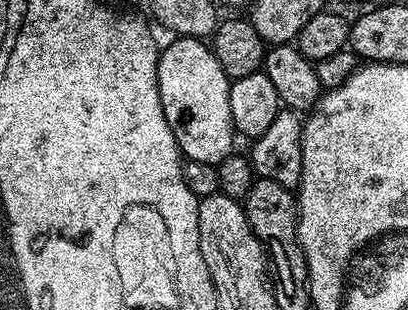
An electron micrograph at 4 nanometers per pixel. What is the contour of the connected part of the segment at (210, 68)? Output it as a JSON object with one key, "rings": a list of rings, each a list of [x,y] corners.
{"rings":[[[175,37],[161,47],[158,56],[158,95],[164,120],[176,136],[176,144],[189,160],[204,160],[217,166],[235,153],[236,131],[228,104],[231,79],[220,68],[213,49],[201,38]]]}

